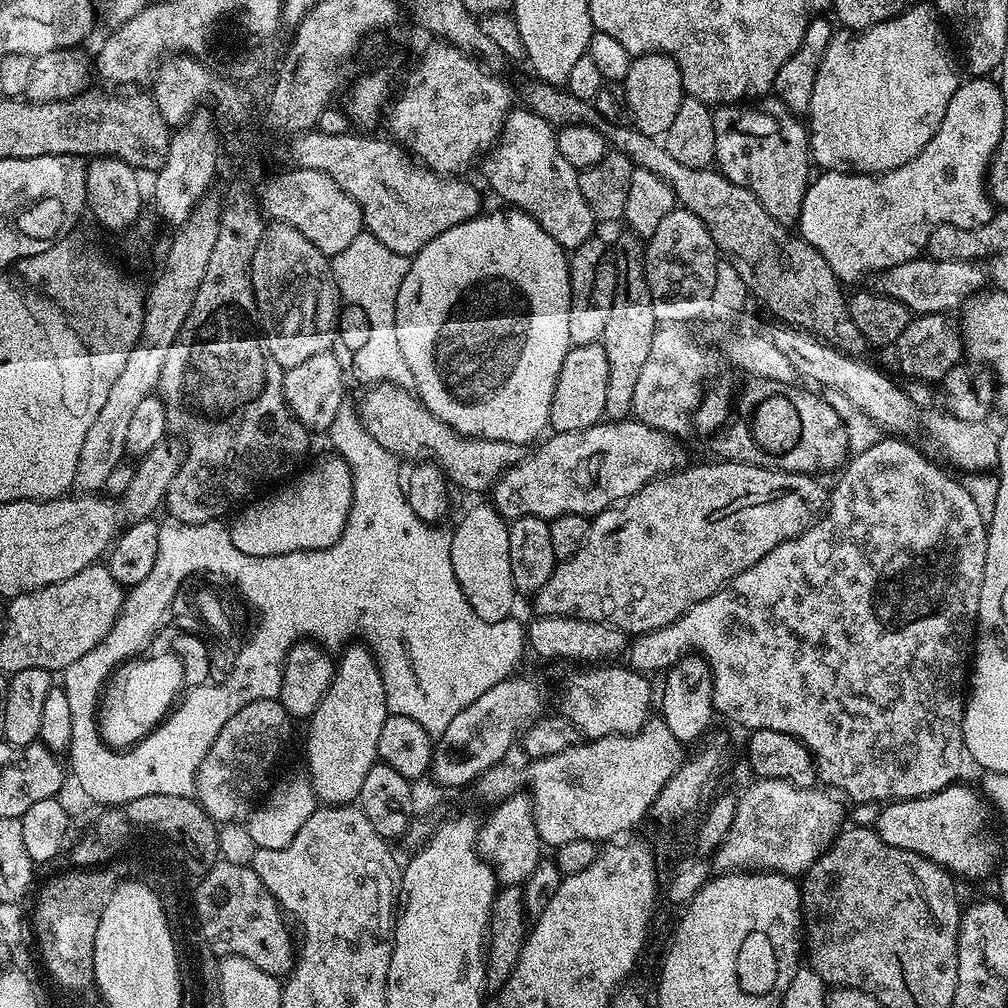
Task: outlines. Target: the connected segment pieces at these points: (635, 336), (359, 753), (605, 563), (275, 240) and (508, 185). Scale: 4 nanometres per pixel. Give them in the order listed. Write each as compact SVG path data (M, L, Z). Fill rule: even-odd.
M635 234L627 235L618 237L616 245L610 248L616 263L616 285L612 288L612 304L607 305L608 317L602 341L608 363L604 415L612 422L625 419L632 411L634 385L638 383L642 366L650 354L650 342L654 342L658 327L650 286L644 277L645 241Z
M359 647L343 649L344 657L335 665L332 681L322 702L318 702L318 710L314 710L314 714L306 720L306 776L316 792L317 801L324 806L351 804L359 797L366 774L370 774L378 762L378 737L382 734L382 722L386 722L390 714L382 674L372 649Z
M756 462L753 464L720 463L724 464L694 465L695 463L693 463L683 470L676 470L671 474L650 480L646 487L635 492L630 499L614 504L605 512L599 512L596 516L591 517L586 542L582 542L578 554L574 554L568 560L559 561L554 574L550 574L550 582L546 582L546 586L542 586L542 590L536 592L534 603L536 603L537 609L535 611L542 616L569 616L579 620L598 620L620 629L625 634L643 634L665 628L667 624L673 624L690 606L710 598L719 588L724 587L725 584L731 584L734 577L742 574L742 570L746 570L750 566L754 566L754 562L766 558L766 554L770 554L770 550L774 550L774 546L787 540L793 540L795 536L805 532L820 519L826 507L826 488L816 481L819 479L815 475L765 468Z
M272 222L265 227L264 237L260 239L252 259L252 289L258 327L278 366L286 370L299 366L314 354L329 351L337 343L342 299L336 285L336 275L332 272L332 260L324 256L322 250L318 250L318 246L314 246L314 242L302 234L302 230L294 230L294 226L283 222Z
M526 106L513 107L509 112L508 117L504 120L504 129L500 132L500 139L488 149L483 157L482 165L484 164L484 180L505 200L505 205L511 206L513 209L525 212L528 216L534 218L534 222L538 222L538 226L542 226L542 230L546 230L546 234L550 234L550 238L554 238L554 242L558 242L561 248L571 250L573 248L581 248L586 241L593 239L592 232L598 227L596 215L590 210L590 206L586 206L586 198L582 198L582 190L578 186L578 169L570 166L570 162L566 162L566 158L562 158L562 150L558 150L558 142L556 141L557 129L548 123L546 118L542 118L538 114L534 114Z

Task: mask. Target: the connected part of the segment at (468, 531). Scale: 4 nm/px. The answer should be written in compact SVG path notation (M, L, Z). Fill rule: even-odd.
M491 503L476 504L460 520L456 529L451 529L452 545L450 558L454 562L454 574L466 602L486 622L507 620L513 615L512 607L518 601L518 593L510 574L509 521L505 520Z

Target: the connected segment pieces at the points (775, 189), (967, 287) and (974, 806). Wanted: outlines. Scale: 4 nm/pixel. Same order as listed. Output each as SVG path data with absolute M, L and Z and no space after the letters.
M760 98L755 104L756 108L720 106L713 111L714 164L730 182L749 188L771 218L792 226L799 221L802 198L806 198L810 183L809 129L802 123L801 117L788 111L780 100Z
M921 258L904 262L875 277L880 295L902 302L913 314L952 314L986 284L986 272L971 260L934 260Z
M953 782L941 792L929 796L918 796L914 800L893 800L879 809L874 827L876 833L890 846L898 846L902 850L910 850L914 854L922 854L927 860L933 860L942 868L947 868L953 877L964 880L984 880L997 871L1001 863L1000 836L992 825L993 809L988 800L975 788L967 788L961 782Z

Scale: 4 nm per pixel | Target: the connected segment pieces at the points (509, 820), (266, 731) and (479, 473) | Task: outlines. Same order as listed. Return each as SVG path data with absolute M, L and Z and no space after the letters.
M516 790L499 801L488 817L483 817L480 832L476 835L476 848L492 865L496 879L504 886L523 886L534 874L534 866L542 859L542 841L538 826L534 826L532 798L527 791Z
M275 699L242 706L242 710L222 726L218 738L214 738L214 746L210 746L206 758L202 758L202 766L198 766L194 793L195 799L217 825L244 824L251 816L265 791L264 783L272 767L292 740L292 724L293 717L280 705L279 699Z
M378 383L363 389L358 415L366 431L387 452L411 462L428 462L433 458L453 485L468 492L487 493L500 481L506 470L520 463L526 455L525 445L518 442L498 442L455 432L432 413L420 397L394 384Z

